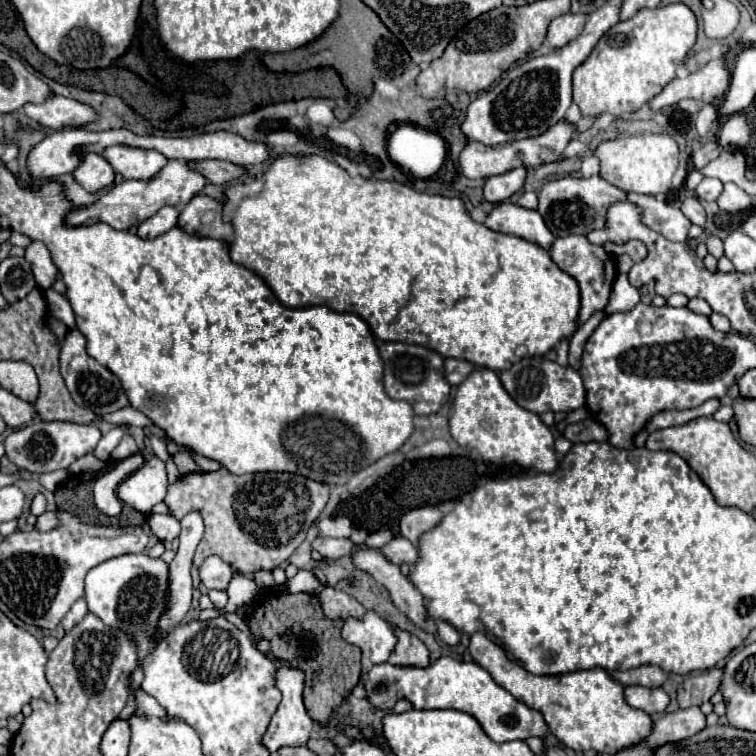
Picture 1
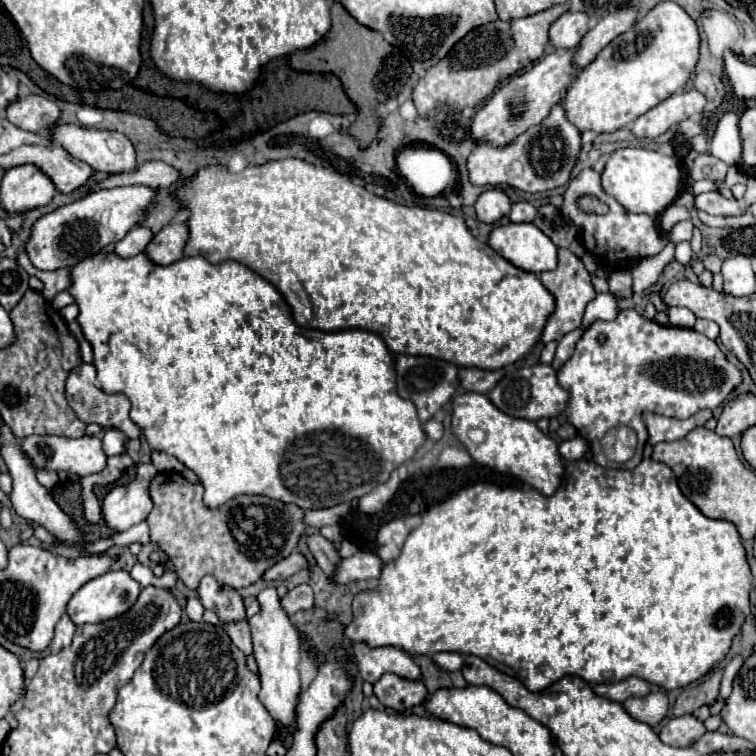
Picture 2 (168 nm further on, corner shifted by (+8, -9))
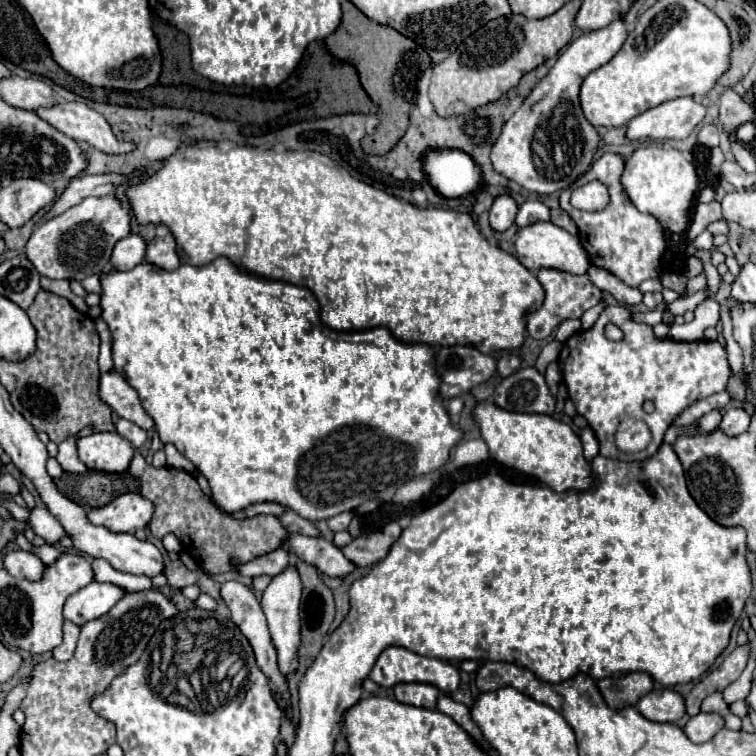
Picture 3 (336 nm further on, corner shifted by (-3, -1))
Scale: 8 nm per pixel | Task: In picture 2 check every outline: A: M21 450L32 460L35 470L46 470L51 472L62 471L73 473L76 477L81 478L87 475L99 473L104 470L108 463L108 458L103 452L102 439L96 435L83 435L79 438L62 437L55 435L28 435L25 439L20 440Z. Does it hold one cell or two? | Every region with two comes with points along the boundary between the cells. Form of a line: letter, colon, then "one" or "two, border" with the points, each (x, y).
A: one

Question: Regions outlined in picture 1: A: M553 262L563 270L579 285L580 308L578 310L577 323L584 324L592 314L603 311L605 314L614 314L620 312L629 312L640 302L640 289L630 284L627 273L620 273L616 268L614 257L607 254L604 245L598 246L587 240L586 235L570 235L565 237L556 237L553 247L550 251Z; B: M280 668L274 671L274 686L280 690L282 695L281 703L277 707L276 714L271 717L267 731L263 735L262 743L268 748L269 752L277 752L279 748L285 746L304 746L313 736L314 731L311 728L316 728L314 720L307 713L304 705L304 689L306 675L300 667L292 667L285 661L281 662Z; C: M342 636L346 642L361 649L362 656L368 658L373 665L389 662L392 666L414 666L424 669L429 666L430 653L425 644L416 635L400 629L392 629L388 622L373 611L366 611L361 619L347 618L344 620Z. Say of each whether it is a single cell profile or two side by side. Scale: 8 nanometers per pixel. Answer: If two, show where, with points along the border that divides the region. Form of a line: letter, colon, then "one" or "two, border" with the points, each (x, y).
A: two, border (619, 272), (611, 286), (608, 300), (602, 308), (603, 310)
B: one
C: two, border (394, 629), (397, 640), (387, 658), (388, 661)

